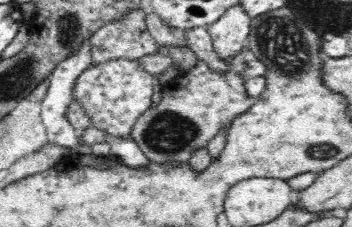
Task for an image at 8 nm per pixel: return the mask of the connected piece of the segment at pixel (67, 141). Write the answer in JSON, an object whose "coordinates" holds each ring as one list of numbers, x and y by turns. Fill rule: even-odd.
{"coordinates":[[87,41,81,51,73,57,67,57,51,72,48,77,49,88,46,96,42,101,42,121,46,127,46,134,48,141,51,144,57,144,61,147,74,148,77,146,78,131,71,125,71,122,66,118,68,112,68,105,74,99,74,85,78,77,87,69,91,64,90,41]]}

